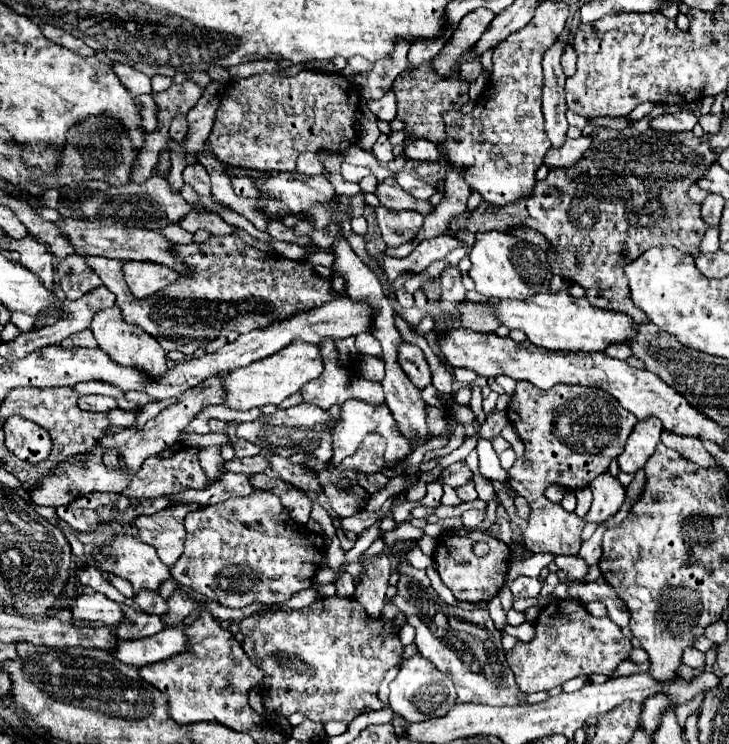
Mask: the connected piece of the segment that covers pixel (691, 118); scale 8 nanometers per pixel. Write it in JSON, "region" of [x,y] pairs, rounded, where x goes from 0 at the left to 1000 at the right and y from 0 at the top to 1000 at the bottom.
{"region":[[[934,148],[926,153],[912,153],[907,159],[896,159],[893,172],[912,175],[912,177],[942,177],[942,175],[951,175],[951,169],[956,164],[959,161],[948,148]]]}

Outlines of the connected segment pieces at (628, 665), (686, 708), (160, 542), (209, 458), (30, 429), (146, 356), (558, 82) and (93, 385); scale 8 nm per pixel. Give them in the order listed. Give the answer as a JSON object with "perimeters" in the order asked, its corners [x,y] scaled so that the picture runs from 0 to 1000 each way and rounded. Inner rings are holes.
{"perimeters":[[[[857,888],[849,892],[841,905],[841,910],[861,909],[871,905],[889,903],[892,890],[888,888],[881,892],[870,892],[864,888]]],[[[959,933],[956,938],[951,938],[951,944],[940,944],[940,946],[934,946],[934,949],[929,949],[929,952],[926,952],[929,970],[931,970],[931,976],[934,976],[934,978],[940,976],[940,968],[942,968],[951,957],[956,957],[956,954],[962,952],[962,944],[964,944],[964,933]]],[[[246,677],[226,683],[210,694],[193,694],[188,696],[188,702],[182,702],[191,712],[191,726],[210,734],[229,761],[237,761],[251,742],[254,728],[251,696],[265,683],[267,683],[265,677],[254,680]]],[[[278,602],[273,610],[276,618],[276,629],[281,632],[284,642],[295,645],[298,640],[306,637],[303,626],[306,626],[306,616],[303,616],[303,605],[300,602]]],[[[12,559],[4,571],[7,599],[32,621],[51,624],[70,608],[70,589],[64,578],[56,578],[48,567],[37,567],[32,559]]],[[[160,411],[155,414],[144,414],[136,417],[128,425],[128,435],[125,444],[130,449],[133,465],[160,489],[166,492],[180,492],[191,500],[196,500],[204,508],[221,508],[229,500],[229,484],[226,484],[226,473],[221,470],[221,465],[215,465],[213,454],[204,454],[204,449],[193,446],[191,438],[177,438],[174,433],[166,433],[166,417],[160,417]]],[[[764,54],[745,78],[745,155],[748,177],[759,196],[767,196],[778,185],[781,167],[776,161],[778,140],[772,126],[775,99],[770,94],[767,78],[775,70],[778,56]]],[[[122,511],[122,513],[111,513],[103,519],[103,524],[108,530],[141,530],[141,532],[152,532],[160,538],[163,548],[171,548],[171,551],[182,551],[185,543],[171,538],[171,530],[166,522],[160,519],[152,519],[147,513],[139,513],[139,511]]]]}

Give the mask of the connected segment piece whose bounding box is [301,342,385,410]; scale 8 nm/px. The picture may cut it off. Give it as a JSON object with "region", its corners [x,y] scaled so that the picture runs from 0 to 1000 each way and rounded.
{"region":[[[446,460],[446,465],[438,465],[438,468],[440,468],[443,487],[446,487],[446,497],[443,497],[440,508],[435,508],[413,522],[418,540],[440,546],[443,551],[451,551],[457,543],[471,543],[473,538],[481,538],[481,535],[501,538],[506,543],[528,540],[523,516],[498,511],[498,508],[487,505],[484,497],[471,495],[465,489],[465,476],[462,476],[457,460]]]}

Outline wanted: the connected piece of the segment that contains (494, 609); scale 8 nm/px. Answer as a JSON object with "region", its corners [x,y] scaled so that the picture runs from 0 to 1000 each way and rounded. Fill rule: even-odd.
{"region":[[[676,804],[671,812],[668,812],[668,817],[671,817],[671,825],[674,825],[674,831],[676,831],[676,836],[679,836],[679,844],[684,847],[684,849],[690,849],[690,844],[693,844],[693,823],[690,823],[690,817],[687,817],[687,809],[684,809],[684,804]]]}

